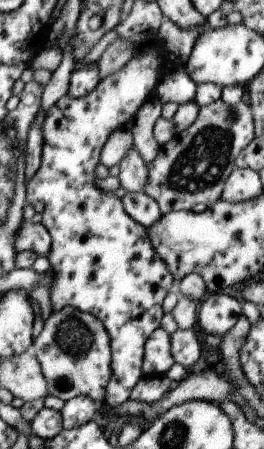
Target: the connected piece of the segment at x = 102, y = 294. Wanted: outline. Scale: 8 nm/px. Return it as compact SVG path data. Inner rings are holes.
M149 32L148 35L151 36L151 38L144 38L146 45L142 50L143 54L141 54L141 56L129 58L129 62L127 62L119 72L113 72L113 74L101 78L95 85L95 88L91 90L91 92L85 94L83 98L71 98L71 96L65 94L65 96L61 96L51 108L48 108L45 111L45 118L43 118L43 124L41 124L42 149L39 168L37 168L37 172L29 178L29 182L27 182L25 186L25 203L30 205L37 201L43 203L43 205L38 208L41 212L40 223L45 227L45 230L47 230L51 238L49 254L46 256L49 261L49 269L53 272L53 284L51 284L51 290L49 290L51 309L61 310L63 306L71 306L71 308L77 308L77 310L81 310L81 312L90 313L91 316L99 318L99 321L103 324L103 328L105 328L105 331L107 332L111 352L111 365L109 366L109 368L111 368L111 376L109 376L109 380L107 380L107 385L105 386L103 404L109 409L117 408L119 404L123 404L125 400L128 400L129 392L131 392L133 386L139 381L139 378L143 376L141 373L141 366L143 362L145 340L151 335L151 332L160 328L160 321L163 316L163 311L161 309L162 302L165 295L171 290L174 290L175 283L163 260L159 260L159 256L153 252L153 248L151 248L151 244L149 244L149 238L147 238L146 230L141 224L137 224L137 222L123 210L120 198L113 196L113 194L105 194L105 192L96 187L97 178L95 178L94 174L95 166L99 164L101 148L103 148L103 144L105 144L105 140L107 140L109 134L117 127L129 126L131 120L135 116L135 112L139 110L139 106L141 106L143 102L151 102L151 100L156 99L155 86L157 86L164 71L169 67L166 55L167 50L163 47L163 42L161 42L158 32Z

